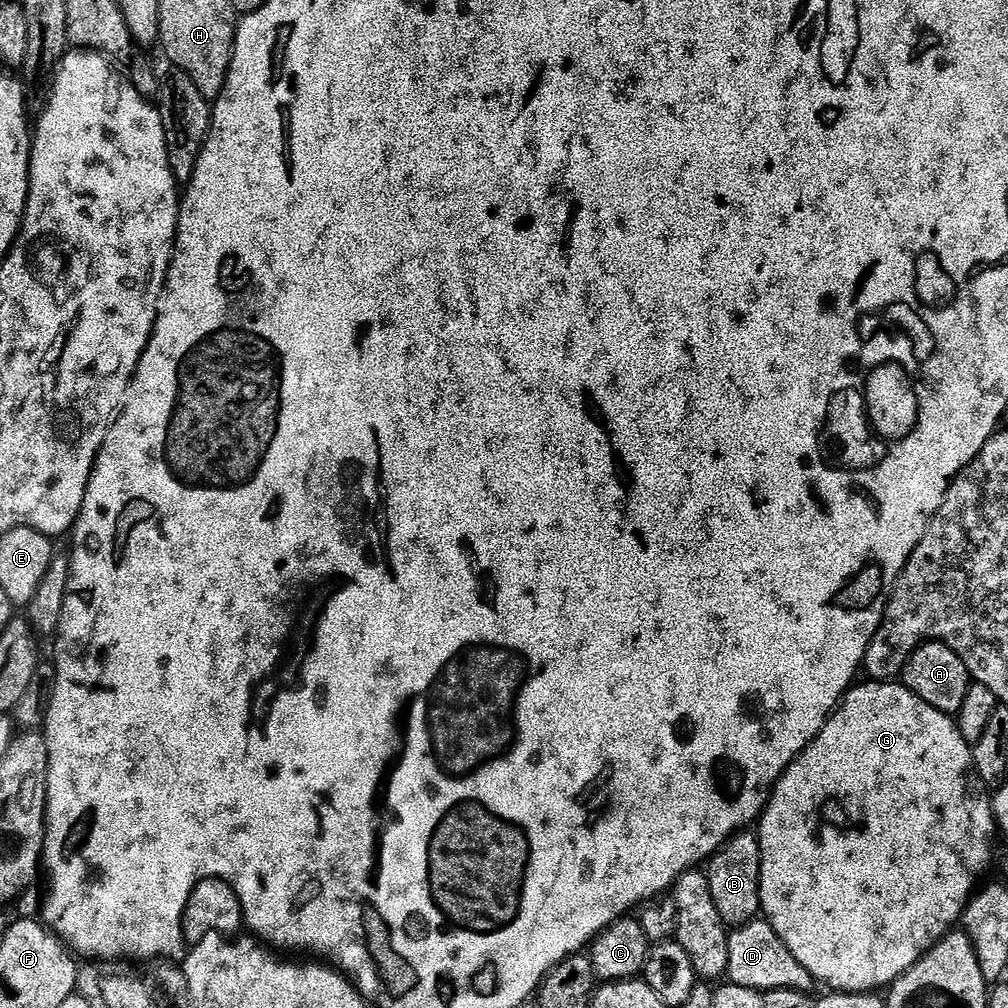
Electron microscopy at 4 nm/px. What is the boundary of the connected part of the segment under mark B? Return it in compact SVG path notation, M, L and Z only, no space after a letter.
M741 830L732 836L719 852L707 861L706 875L710 886L710 898L714 898L714 906L723 918L725 925L739 926L749 924L761 915L760 910L760 842L757 833L752 830Z

